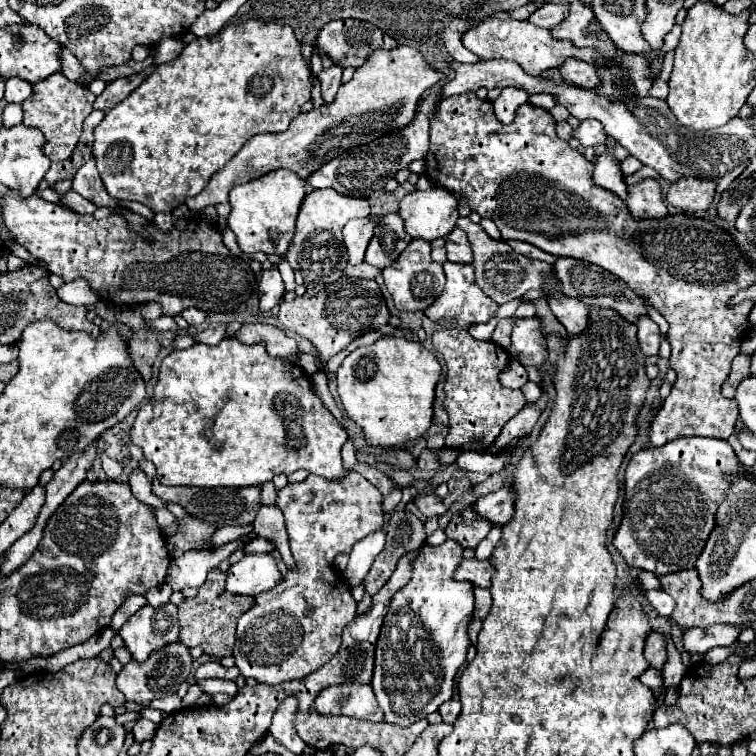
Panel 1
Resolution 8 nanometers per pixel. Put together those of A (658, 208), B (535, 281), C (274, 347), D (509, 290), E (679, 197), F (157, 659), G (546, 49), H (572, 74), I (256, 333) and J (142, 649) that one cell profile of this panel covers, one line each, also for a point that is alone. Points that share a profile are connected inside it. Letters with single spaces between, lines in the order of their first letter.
A
B D
C I
E
F
G
H
J

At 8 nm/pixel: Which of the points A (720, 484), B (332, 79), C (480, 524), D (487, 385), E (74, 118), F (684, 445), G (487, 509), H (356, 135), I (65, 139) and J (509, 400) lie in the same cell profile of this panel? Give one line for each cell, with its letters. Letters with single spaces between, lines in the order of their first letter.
A F
B
C
D J
E I
G
H

